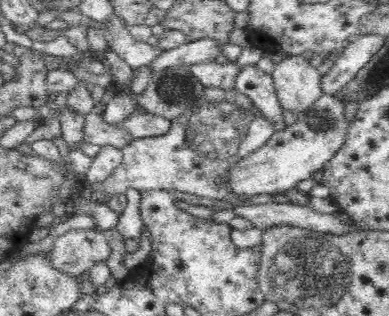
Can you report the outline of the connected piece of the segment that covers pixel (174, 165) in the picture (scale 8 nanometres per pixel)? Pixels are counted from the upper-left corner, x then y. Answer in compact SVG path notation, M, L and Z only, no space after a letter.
M256 108L251 114L253 114L253 120L249 124L247 136L242 140L237 154L233 154L231 158L209 158L205 154L197 154L191 146L181 144L181 117L175 117L172 121L172 130L168 134L139 138L120 149L123 154L121 164L103 183L102 194L95 195L93 200L106 204L118 194L126 195L127 190L133 188L140 193L147 192L147 190L166 190L169 193L178 191L197 197L237 203L239 201L237 196L231 194L225 187L218 186L218 176L225 174L231 164L237 162L238 159L245 158L253 150L265 145L265 142L274 134L273 127L267 123L266 118L263 118Z

